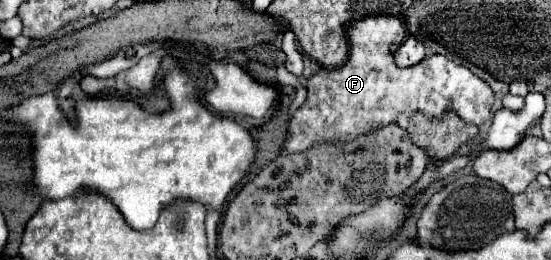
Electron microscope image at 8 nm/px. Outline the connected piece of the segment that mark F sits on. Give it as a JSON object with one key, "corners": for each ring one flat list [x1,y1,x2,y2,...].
{"corners":[[369,16,363,20,355,20,345,30,349,40,349,58,343,66,337,68,319,68,307,80,307,100,301,108,297,108,291,124,289,136,285,142,283,152,303,152,311,144,333,142,333,140,347,140,349,136,359,136,375,126,395,122,395,116,401,112,409,116,413,110,421,110,427,116,441,116,447,108,453,108,465,122,483,124,491,116,493,108,493,90,487,82,475,76,469,68,455,64,453,60,445,58,443,54,433,54,431,58,423,58,417,66,399,68,393,62,393,44,400,44,405,40,407,30,399,18,395,16]]}

